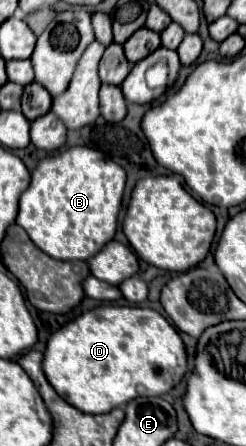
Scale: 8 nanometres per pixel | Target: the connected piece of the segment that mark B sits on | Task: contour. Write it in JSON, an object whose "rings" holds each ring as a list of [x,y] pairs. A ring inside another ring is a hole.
{"rings":[[[70,147],[42,159],[32,171],[32,183],[20,197],[16,223],[26,229],[44,253],[66,261],[86,261],[114,239],[124,187],[126,171],[102,151]]]}

